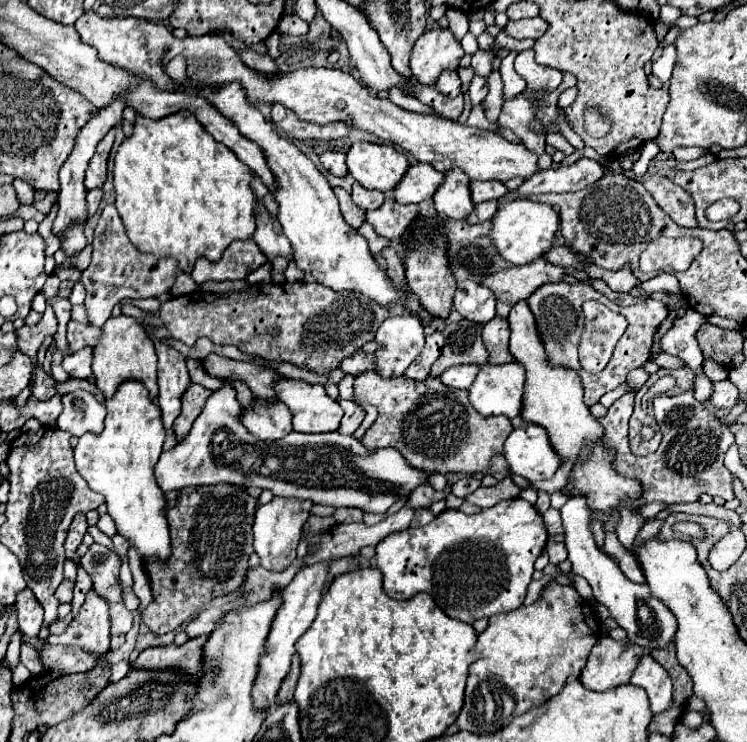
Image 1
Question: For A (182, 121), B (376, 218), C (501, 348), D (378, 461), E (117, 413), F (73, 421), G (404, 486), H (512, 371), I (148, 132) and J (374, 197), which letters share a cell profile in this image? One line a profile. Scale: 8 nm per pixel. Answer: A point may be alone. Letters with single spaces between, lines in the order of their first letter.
A I
B
C
D G
E
F
H
J

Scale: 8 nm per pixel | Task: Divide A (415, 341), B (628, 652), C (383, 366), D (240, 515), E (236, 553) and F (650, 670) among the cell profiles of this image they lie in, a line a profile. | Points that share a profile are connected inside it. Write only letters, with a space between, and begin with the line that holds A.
A C
B
D E
F

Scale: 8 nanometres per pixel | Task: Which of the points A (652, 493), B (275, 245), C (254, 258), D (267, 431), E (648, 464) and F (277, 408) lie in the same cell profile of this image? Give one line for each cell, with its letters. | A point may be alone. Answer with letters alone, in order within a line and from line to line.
A E
B
C
D F

